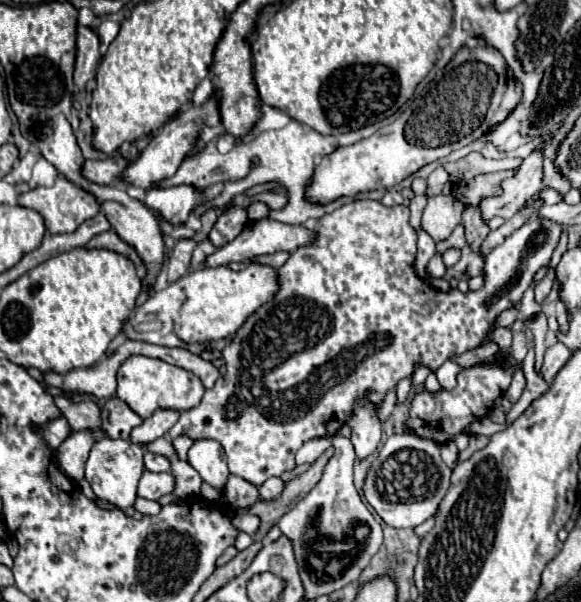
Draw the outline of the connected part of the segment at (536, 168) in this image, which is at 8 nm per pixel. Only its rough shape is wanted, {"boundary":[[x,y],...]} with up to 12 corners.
{"boundary":[[531,153],[481,203],[483,219],[511,219],[541,187],[541,153]]}

